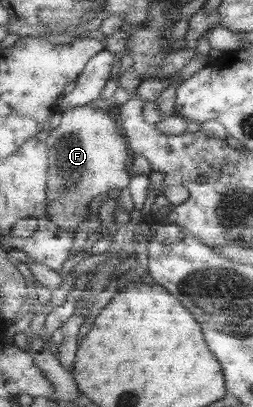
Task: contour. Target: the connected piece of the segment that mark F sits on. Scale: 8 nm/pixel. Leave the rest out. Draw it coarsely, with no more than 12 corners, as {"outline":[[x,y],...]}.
{"outline":[[64,112],[47,138],[48,215],[76,233],[90,202],[129,187],[110,112]]}

